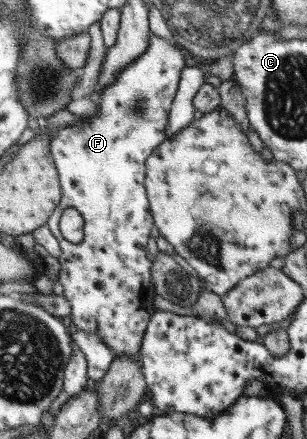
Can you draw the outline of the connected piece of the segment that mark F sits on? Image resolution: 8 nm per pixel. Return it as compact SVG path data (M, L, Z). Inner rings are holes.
M153 35L148 50L143 55L140 55L140 58L135 63L130 63L127 67L123 68L124 70L120 70L120 74L116 76L113 85L106 87L101 93L96 94L96 97L101 100L99 101L100 110L98 110L98 116L86 116L85 118L88 122L76 122L76 124L72 124L70 127L61 129L57 132L55 138L52 139L51 153L59 169L60 183L63 184L62 201L47 223L62 246L62 255L57 258L60 262L58 280L64 289L64 297L70 304L70 314L73 316L72 322L76 325L76 329L100 334L102 340L114 350L114 357L124 356L124 354L128 354L128 356L141 356L144 336L147 333L150 317L152 317L152 313L154 313L154 299L156 299L156 295L154 295L154 289L152 289L153 261L148 259L148 239L150 239L150 233L152 233L152 229L154 229L155 216L151 212L151 201L147 193L147 160L154 154L155 149L167 140L166 131L168 129L168 123L171 122L172 105L175 103L176 95L179 94L179 84L181 83L180 75L182 75L187 68L188 63L186 63L186 57L184 57L184 53L176 47L176 43L170 43L170 41L166 41L166 39L158 37L158 35ZM68 207L76 207L84 216L85 227L82 243L72 243L68 241L61 231L61 217L64 210L68 209Z

